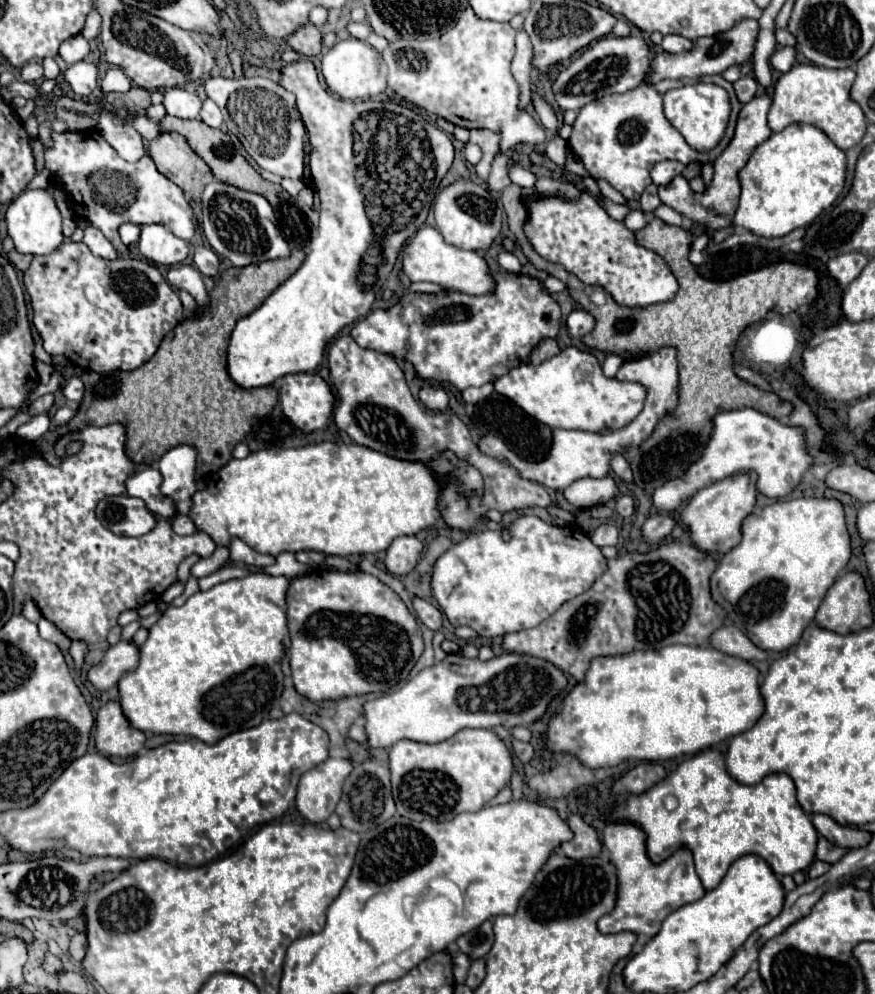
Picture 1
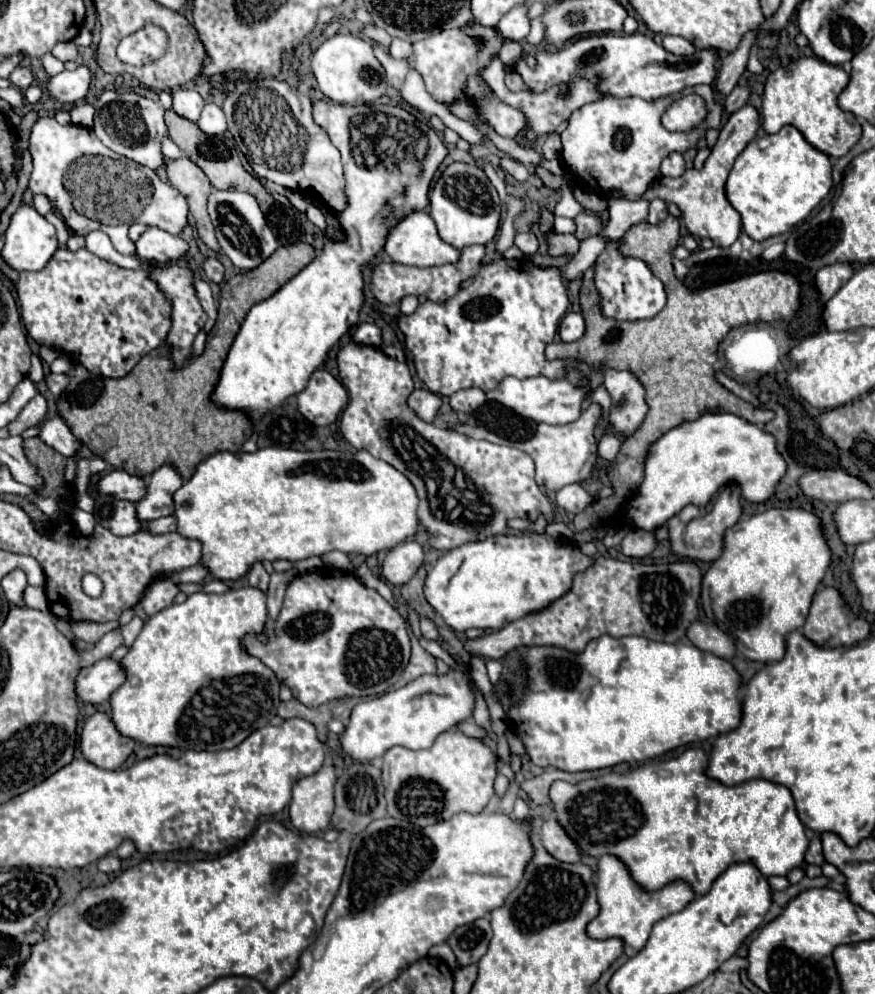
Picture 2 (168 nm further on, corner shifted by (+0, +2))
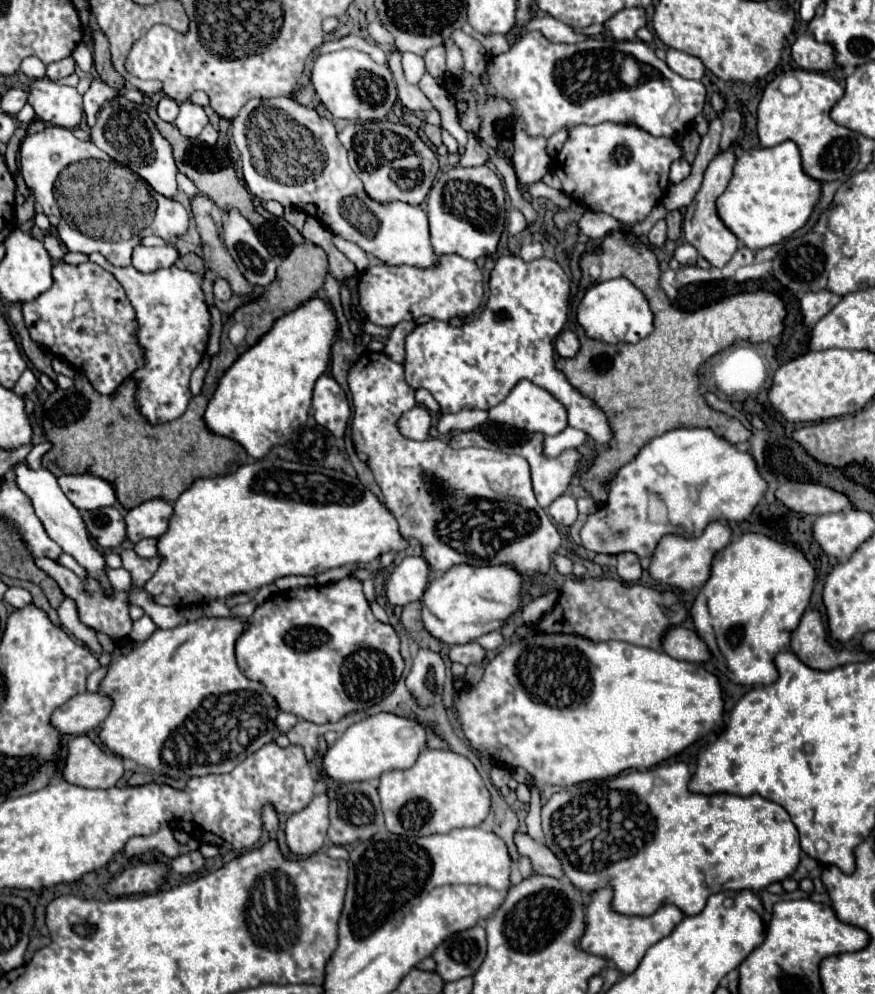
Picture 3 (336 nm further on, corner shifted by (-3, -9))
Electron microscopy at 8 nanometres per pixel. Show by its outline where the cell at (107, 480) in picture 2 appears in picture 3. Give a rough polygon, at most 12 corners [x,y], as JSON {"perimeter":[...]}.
{"perimeter":[[90,473],[62,475],[58,485],[78,509],[116,503],[114,487]]}

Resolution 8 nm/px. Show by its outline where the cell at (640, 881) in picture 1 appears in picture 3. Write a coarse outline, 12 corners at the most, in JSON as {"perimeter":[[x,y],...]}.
{"perimeter":[[612,889],[592,895],[580,947],[628,975],[684,915],[618,915]]}

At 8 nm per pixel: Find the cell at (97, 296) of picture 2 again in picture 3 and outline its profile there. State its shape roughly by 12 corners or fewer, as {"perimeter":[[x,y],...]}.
{"perimeter":[[90,261],[22,307],[32,341],[110,395],[144,363],[132,305]]}

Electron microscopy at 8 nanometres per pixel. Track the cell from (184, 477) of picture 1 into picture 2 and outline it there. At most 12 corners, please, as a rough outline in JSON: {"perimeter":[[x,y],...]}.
{"perimeter":[[171,464],[149,476],[137,502],[141,522],[173,514],[173,494],[183,478]]}

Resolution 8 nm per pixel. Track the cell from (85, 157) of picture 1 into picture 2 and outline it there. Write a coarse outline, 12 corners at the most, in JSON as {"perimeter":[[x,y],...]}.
{"perimeter":[[33,126],[31,192],[131,256],[133,222],[179,234],[185,198],[91,128]]}

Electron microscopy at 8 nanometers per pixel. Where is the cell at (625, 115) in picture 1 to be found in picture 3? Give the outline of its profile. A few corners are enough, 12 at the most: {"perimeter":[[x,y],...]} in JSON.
{"perimeter":[[578,125],[554,159],[562,191],[624,231],[670,187],[674,137]]}

